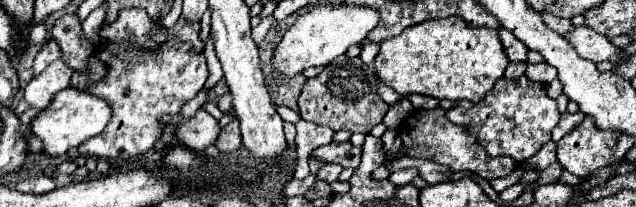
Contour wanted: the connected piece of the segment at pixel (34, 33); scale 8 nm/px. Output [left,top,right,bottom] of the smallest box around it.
[28,21,47,45]

